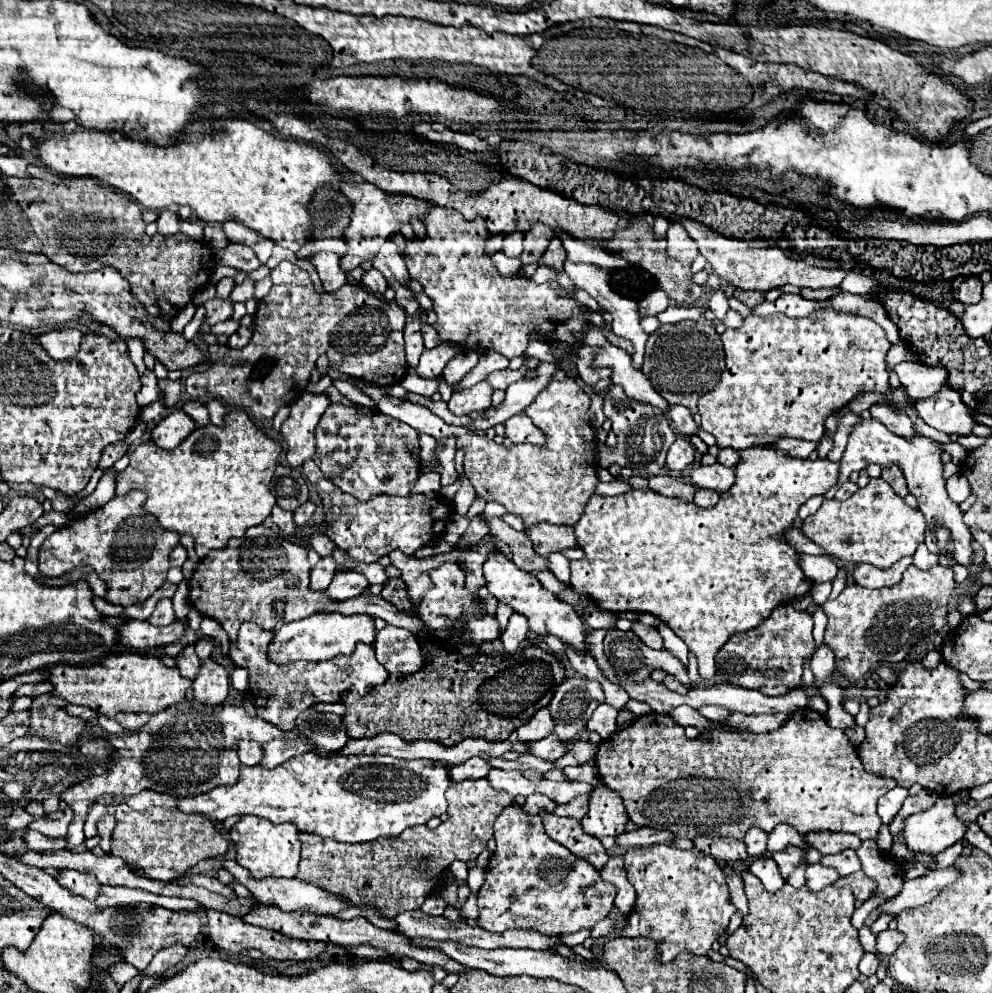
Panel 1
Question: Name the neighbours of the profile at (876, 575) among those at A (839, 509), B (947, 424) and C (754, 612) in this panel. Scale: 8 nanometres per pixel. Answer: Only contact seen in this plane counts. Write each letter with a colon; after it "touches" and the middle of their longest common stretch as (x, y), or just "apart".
A: touches (879, 567)
B: apart
C: apart

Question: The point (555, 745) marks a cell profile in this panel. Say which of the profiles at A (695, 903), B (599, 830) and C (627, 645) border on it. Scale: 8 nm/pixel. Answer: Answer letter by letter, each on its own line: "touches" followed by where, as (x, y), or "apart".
A: apart
B: apart
C: apart

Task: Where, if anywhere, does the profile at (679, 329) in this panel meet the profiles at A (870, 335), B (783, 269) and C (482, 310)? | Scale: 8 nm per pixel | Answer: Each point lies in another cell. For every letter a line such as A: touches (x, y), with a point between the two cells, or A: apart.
A: touches (720, 374)
B: apart
C: touches (654, 388)

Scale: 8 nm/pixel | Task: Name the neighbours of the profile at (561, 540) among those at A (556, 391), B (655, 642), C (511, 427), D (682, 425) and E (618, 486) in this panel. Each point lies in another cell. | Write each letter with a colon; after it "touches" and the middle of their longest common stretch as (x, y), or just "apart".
A: touches (550, 523)
B: apart
C: apart
D: apart
E: apart

